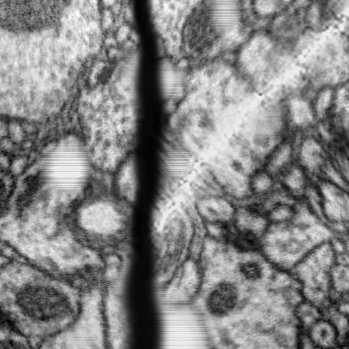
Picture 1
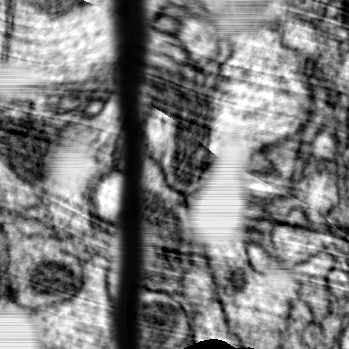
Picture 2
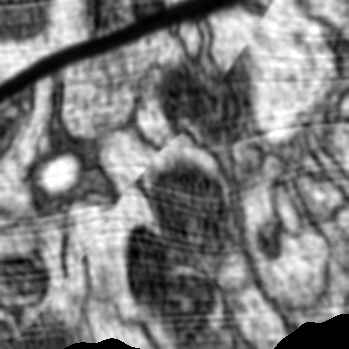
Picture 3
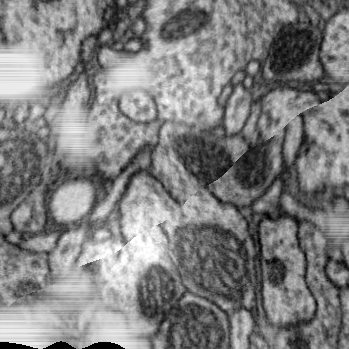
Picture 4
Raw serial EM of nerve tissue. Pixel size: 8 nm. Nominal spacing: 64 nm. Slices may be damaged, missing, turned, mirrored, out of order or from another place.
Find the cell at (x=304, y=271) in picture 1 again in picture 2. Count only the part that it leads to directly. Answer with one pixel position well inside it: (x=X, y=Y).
(x=312, y=274)

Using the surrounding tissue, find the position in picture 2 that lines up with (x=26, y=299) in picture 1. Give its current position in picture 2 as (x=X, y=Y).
(x=35, y=271)

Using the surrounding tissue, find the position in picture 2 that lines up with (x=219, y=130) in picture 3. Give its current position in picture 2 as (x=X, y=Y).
(x=193, y=172)

